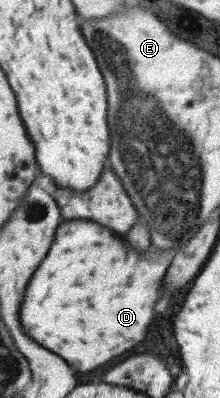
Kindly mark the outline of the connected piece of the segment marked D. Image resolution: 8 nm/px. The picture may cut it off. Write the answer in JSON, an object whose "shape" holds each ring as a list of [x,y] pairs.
{"shape":[[[63,219],[55,228],[53,244],[45,260],[39,264],[35,276],[31,276],[29,286],[25,288],[25,298],[19,312],[25,332],[29,332],[29,336],[33,336],[37,344],[49,348],[51,352],[57,352],[57,356],[61,356],[69,366],[81,372],[93,370],[113,360],[145,338],[145,332],[155,318],[153,306],[163,292],[161,288],[165,270],[172,263],[175,253],[173,249],[163,251],[154,247],[153,252],[147,250],[137,258],[137,252],[125,246],[121,238],[123,237],[113,234],[110,228],[93,221]]]}

